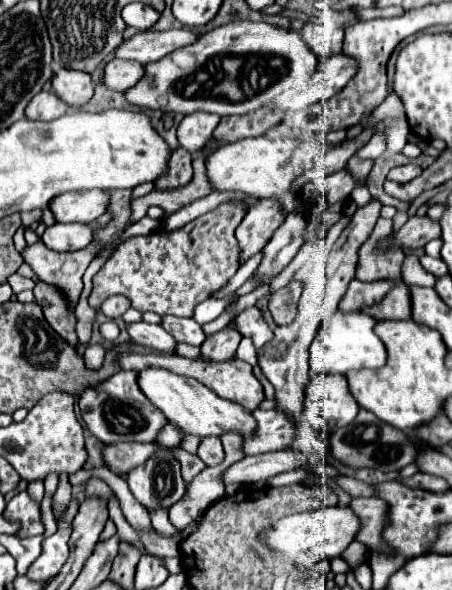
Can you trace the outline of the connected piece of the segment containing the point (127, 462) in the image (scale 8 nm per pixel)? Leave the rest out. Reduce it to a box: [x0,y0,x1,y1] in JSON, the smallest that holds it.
[103,441,167,479]

